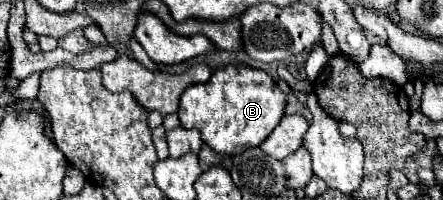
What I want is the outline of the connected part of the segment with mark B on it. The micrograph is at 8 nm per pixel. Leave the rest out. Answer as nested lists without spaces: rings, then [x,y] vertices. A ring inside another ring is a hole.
[[[230,64],[216,70],[208,82],[186,88],[180,98],[180,124],[184,128],[198,128],[202,140],[218,154],[240,154],[248,148],[260,146],[276,124],[282,120],[286,108],[286,94],[276,86],[274,78],[264,70],[246,64]]]

